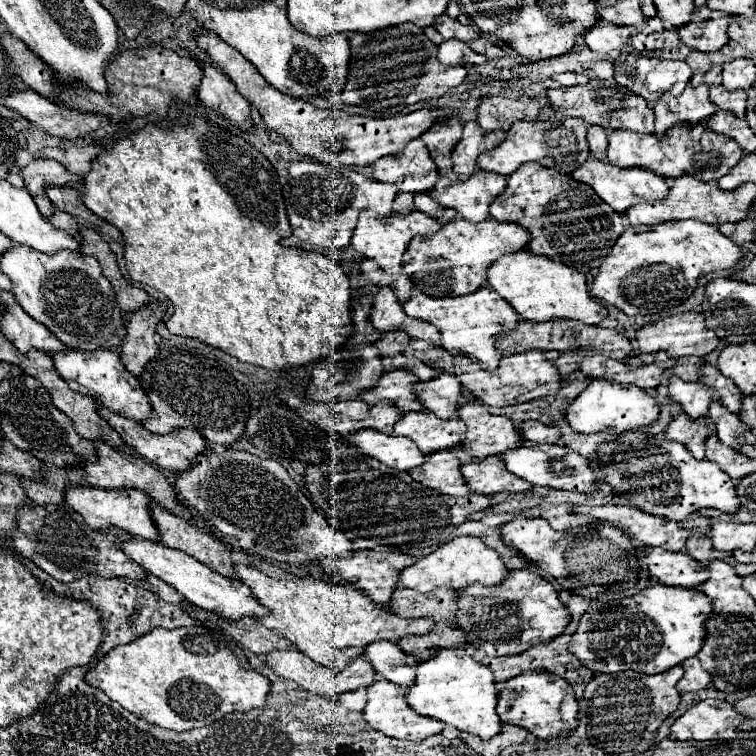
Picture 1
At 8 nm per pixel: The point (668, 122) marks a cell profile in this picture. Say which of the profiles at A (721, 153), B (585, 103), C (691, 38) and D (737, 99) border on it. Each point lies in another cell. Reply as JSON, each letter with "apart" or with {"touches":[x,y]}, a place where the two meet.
{"A":{"touches":[676,126]},"B":{"touches":[654,118]},"C":"apart","D":{"touches":[712,100]}}

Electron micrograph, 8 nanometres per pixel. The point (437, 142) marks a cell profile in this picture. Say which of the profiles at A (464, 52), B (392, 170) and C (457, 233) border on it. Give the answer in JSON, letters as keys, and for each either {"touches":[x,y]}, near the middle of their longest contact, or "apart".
{"A":"apart","B":{"touches":[430,155]},"C":"apart"}

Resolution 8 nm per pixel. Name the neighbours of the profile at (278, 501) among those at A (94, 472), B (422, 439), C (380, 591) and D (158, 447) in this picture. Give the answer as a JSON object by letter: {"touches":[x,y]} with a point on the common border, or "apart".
{"A":{"touches":[182,502]},"B":"apart","C":{"touches":[338,557]},"D":{"touches":[193,463]}}

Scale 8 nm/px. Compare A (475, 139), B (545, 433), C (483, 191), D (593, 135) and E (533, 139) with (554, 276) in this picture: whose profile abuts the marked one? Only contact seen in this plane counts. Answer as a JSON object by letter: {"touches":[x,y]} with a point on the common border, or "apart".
{"A":"apart","B":"apart","C":"apart","D":"apart","E":"apart"}

